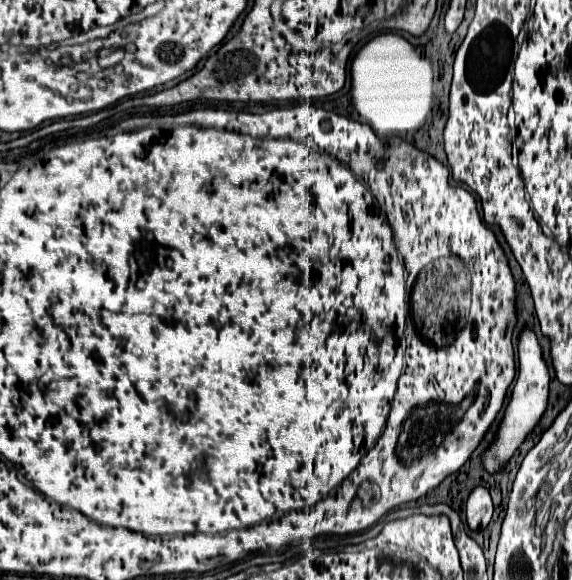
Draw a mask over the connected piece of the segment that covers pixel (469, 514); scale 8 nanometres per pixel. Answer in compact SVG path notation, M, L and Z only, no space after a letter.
M476 486L466 502L466 524L470 530L484 530L492 518L492 498L488 488Z

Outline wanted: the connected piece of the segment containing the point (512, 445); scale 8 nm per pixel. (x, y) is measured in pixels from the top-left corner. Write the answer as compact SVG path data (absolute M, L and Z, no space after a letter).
M524 328L522 334L520 334L518 360L520 360L520 370L518 370L518 380L516 380L514 390L512 390L512 400L510 400L510 404L506 408L506 414L504 414L504 418L500 422L496 442L484 454L484 468L490 474L500 472L508 464L512 454L520 448L524 438L532 432L532 428L542 418L542 414L546 410L546 402L548 402L548 384L550 384L548 366L546 366L544 358L542 358L542 348L538 344L538 338L530 328Z

